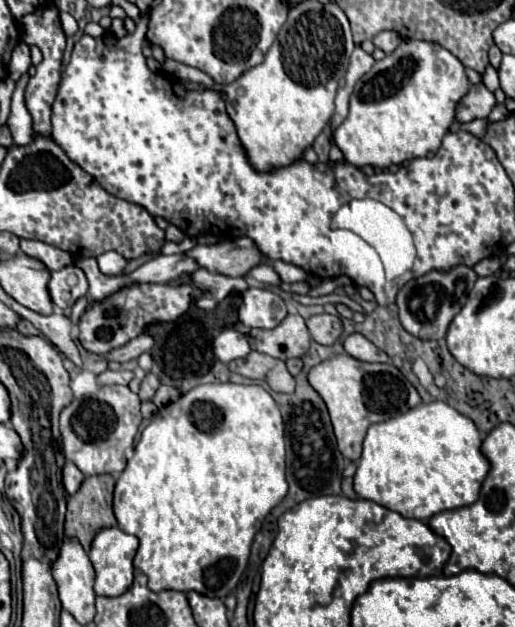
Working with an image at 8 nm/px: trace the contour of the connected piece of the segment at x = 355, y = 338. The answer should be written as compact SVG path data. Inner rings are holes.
M351 334L343 342L345 352L361 362L389 362L389 356L385 352L379 352L373 342L369 342L361 334Z

